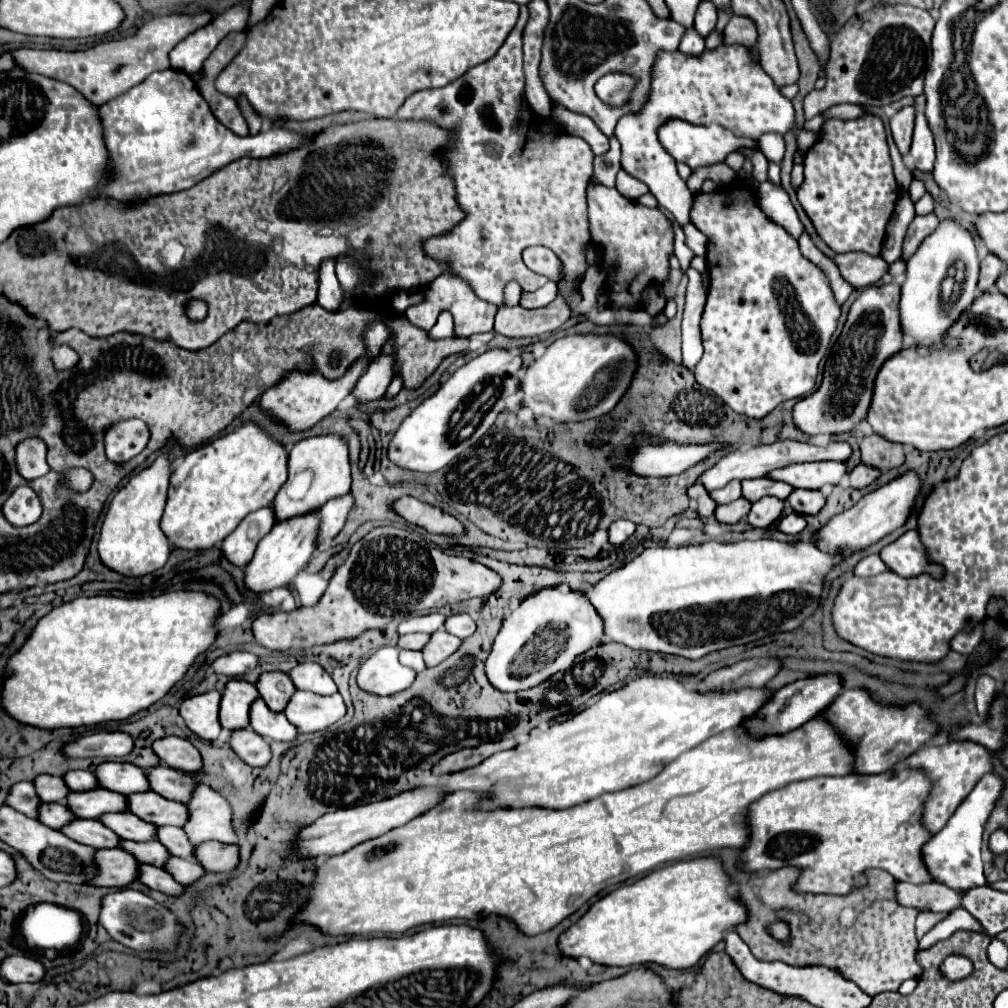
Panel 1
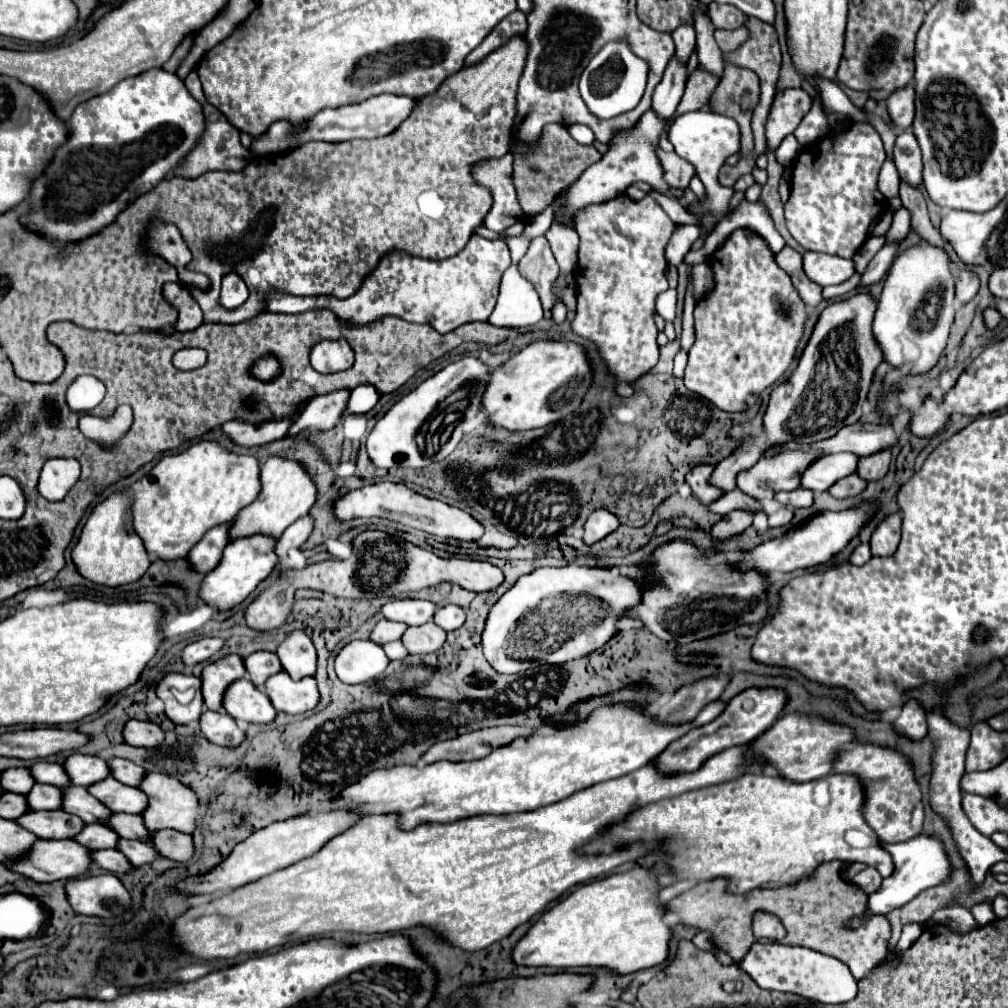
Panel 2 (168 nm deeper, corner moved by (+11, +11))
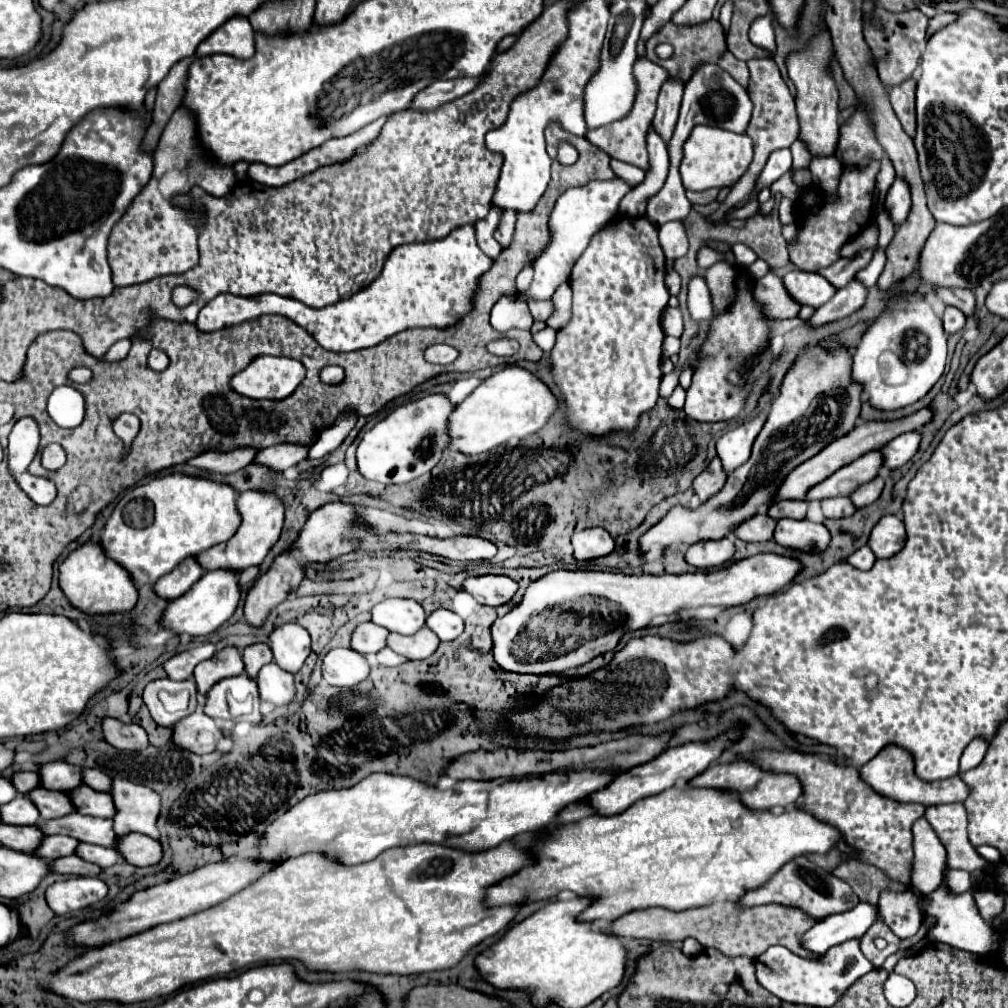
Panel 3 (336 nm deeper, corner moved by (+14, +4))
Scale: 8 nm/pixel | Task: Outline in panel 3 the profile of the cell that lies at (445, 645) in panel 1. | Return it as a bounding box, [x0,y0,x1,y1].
[386,626,440,660]

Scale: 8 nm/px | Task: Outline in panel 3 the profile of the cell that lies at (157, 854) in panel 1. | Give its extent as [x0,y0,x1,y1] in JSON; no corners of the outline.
[34,836,78,860]

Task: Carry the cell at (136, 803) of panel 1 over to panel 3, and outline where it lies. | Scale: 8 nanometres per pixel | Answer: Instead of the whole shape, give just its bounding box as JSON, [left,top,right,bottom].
[68,784,116,818]

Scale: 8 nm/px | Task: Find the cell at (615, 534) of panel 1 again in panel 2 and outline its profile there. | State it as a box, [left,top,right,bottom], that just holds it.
[583,509,619,545]

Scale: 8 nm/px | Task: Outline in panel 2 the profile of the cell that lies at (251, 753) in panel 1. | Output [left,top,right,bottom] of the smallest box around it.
[199,709,245,747]

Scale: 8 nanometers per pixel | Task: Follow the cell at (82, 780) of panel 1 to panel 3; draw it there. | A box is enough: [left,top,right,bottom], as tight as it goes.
[10,772,40,796]

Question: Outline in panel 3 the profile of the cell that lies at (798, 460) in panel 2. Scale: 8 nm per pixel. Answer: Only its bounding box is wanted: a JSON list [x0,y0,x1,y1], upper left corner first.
[776,408,934,500]

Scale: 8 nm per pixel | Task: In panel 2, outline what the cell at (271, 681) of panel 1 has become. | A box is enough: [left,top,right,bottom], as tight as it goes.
[245,651,281,687]

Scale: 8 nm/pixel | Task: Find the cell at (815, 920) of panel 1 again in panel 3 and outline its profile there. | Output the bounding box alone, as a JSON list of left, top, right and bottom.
[608,902,818,958]

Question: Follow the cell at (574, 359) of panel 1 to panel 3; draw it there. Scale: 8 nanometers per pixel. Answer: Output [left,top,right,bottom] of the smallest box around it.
[448,366,558,456]

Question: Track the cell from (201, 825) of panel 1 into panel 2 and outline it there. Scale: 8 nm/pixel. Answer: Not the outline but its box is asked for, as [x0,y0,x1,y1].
[139,767,199,833]

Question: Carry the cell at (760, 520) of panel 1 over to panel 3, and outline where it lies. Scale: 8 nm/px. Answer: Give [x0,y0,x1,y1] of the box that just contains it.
[684,540,734,568]

